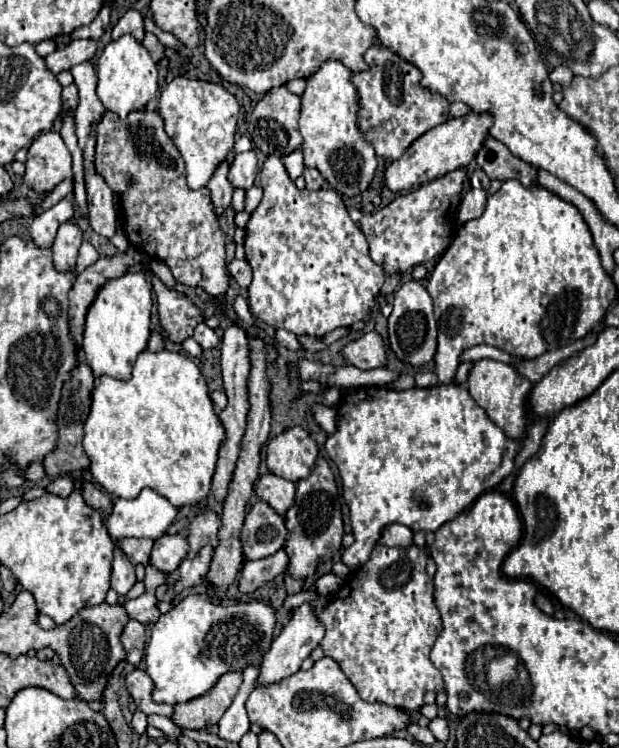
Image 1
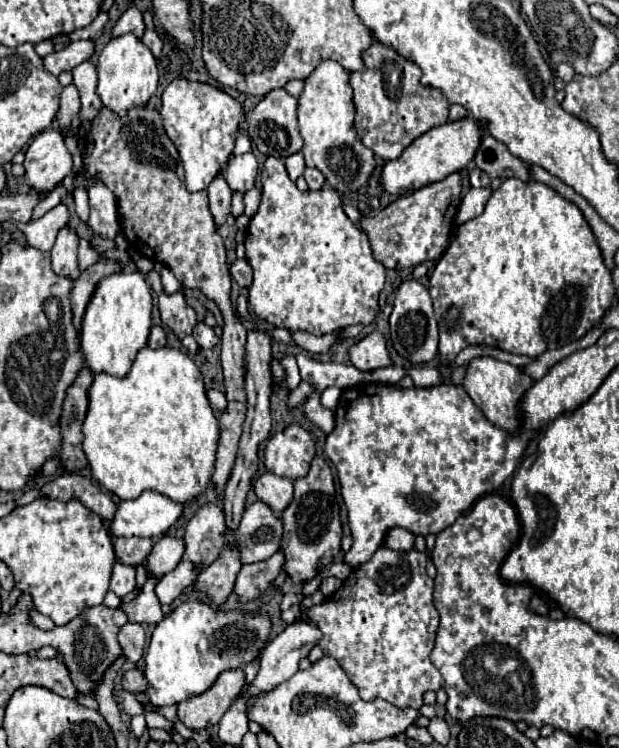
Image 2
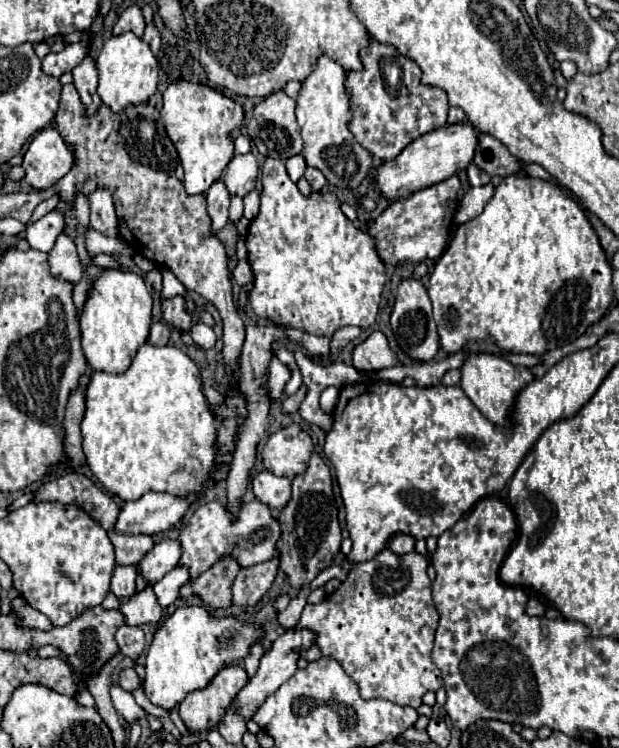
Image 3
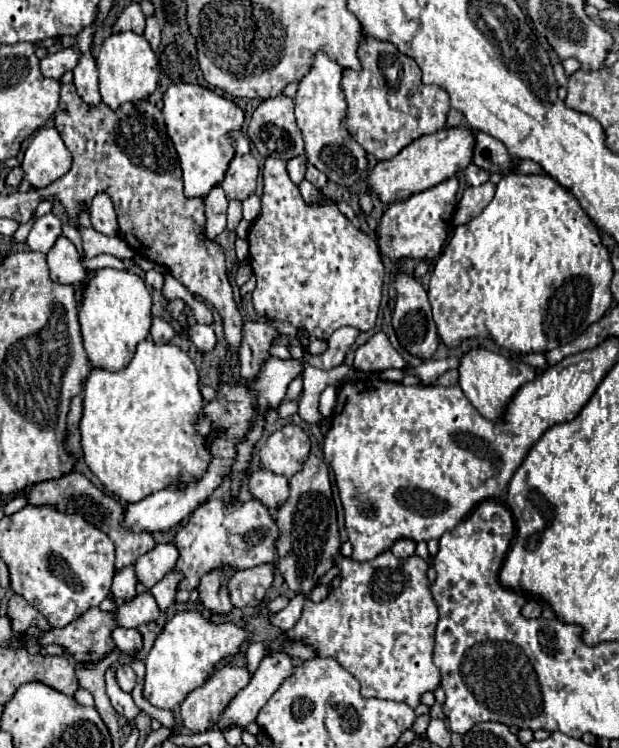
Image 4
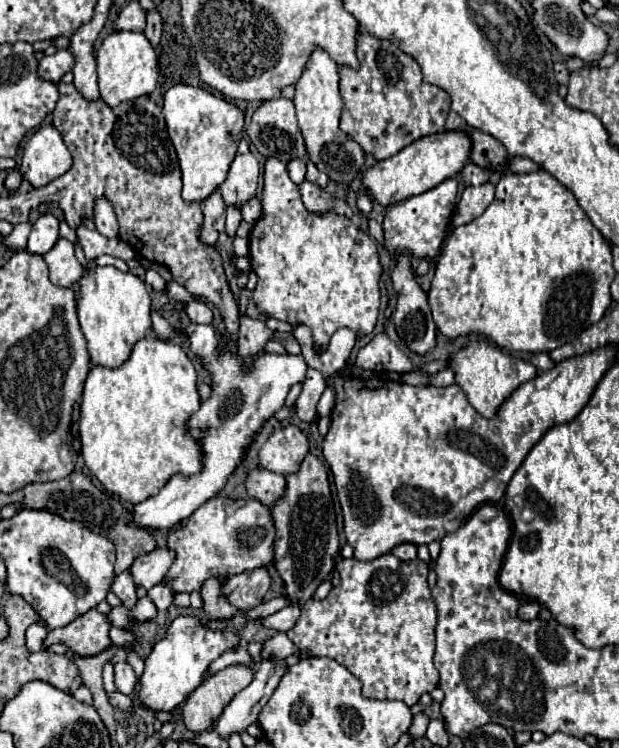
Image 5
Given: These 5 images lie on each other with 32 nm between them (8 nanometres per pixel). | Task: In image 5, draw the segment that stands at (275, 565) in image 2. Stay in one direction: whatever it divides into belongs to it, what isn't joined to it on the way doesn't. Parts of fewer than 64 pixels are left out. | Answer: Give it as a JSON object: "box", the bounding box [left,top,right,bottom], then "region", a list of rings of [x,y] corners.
{"box":[222,568,270,610],"region":[[[256,568],[252,572],[242,572],[240,576],[230,578],[224,588],[222,596],[228,598],[228,602],[240,610],[254,608],[262,602],[262,596],[270,588],[270,576],[266,568]]]}

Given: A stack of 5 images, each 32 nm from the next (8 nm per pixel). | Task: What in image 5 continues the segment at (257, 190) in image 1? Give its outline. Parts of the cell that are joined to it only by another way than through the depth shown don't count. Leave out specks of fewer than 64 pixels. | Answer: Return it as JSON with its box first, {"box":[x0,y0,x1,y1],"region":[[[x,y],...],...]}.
{"box":[242,198,262,226],"region":[[[252,198],[248,204],[244,204],[244,210],[242,210],[242,218],[254,226],[262,216],[262,204],[258,202],[258,198]]]}

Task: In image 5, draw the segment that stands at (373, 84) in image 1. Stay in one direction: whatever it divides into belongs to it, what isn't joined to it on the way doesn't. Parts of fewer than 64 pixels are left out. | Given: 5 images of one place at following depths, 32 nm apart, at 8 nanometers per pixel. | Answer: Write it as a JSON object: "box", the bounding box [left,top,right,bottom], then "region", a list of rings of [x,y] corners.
{"box":[338,32,450,160],"region":[[[362,32],[356,36],[356,54],[360,60],[358,70],[338,68],[340,96],[344,100],[340,130],[360,144],[364,154],[374,160],[386,160],[404,146],[442,132],[450,112],[450,96],[442,88],[424,82],[422,70],[412,56],[390,40]]]}

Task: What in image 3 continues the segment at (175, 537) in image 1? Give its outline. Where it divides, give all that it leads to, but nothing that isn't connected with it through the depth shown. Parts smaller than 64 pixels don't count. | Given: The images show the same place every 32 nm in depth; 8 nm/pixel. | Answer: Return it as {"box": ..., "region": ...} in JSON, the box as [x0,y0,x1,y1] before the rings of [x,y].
{"box":[138,540,180,586],"region":[[[164,540],[158,542],[152,552],[148,552],[140,562],[138,562],[138,572],[144,576],[146,584],[152,586],[158,580],[164,578],[164,574],[168,574],[172,568],[176,568],[180,560],[180,544],[176,544],[176,540]]]}

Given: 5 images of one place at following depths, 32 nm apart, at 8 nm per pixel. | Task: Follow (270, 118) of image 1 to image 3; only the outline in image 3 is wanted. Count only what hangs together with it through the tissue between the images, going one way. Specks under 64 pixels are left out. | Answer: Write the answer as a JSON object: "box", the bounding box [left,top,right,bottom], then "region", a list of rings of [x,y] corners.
{"box":[248,92,302,160],"region":[[[276,92],[276,94],[268,96],[254,108],[252,120],[248,122],[248,136],[252,138],[252,142],[256,144],[256,148],[262,156],[288,160],[296,154],[302,154],[302,136],[300,136],[300,128],[296,124],[294,108],[296,108],[296,100],[286,96],[284,92]]]}

